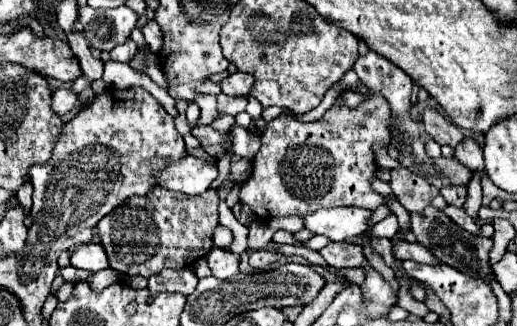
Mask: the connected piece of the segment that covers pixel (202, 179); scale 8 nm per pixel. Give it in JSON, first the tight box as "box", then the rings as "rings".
{"box":[156,155,216,195],"rings":[[[186,155],[182,163],[170,163],[170,167],[158,171],[156,175],[158,185],[166,185],[166,189],[182,191],[188,195],[198,195],[206,191],[216,177],[216,165],[206,165],[194,155]]]}

